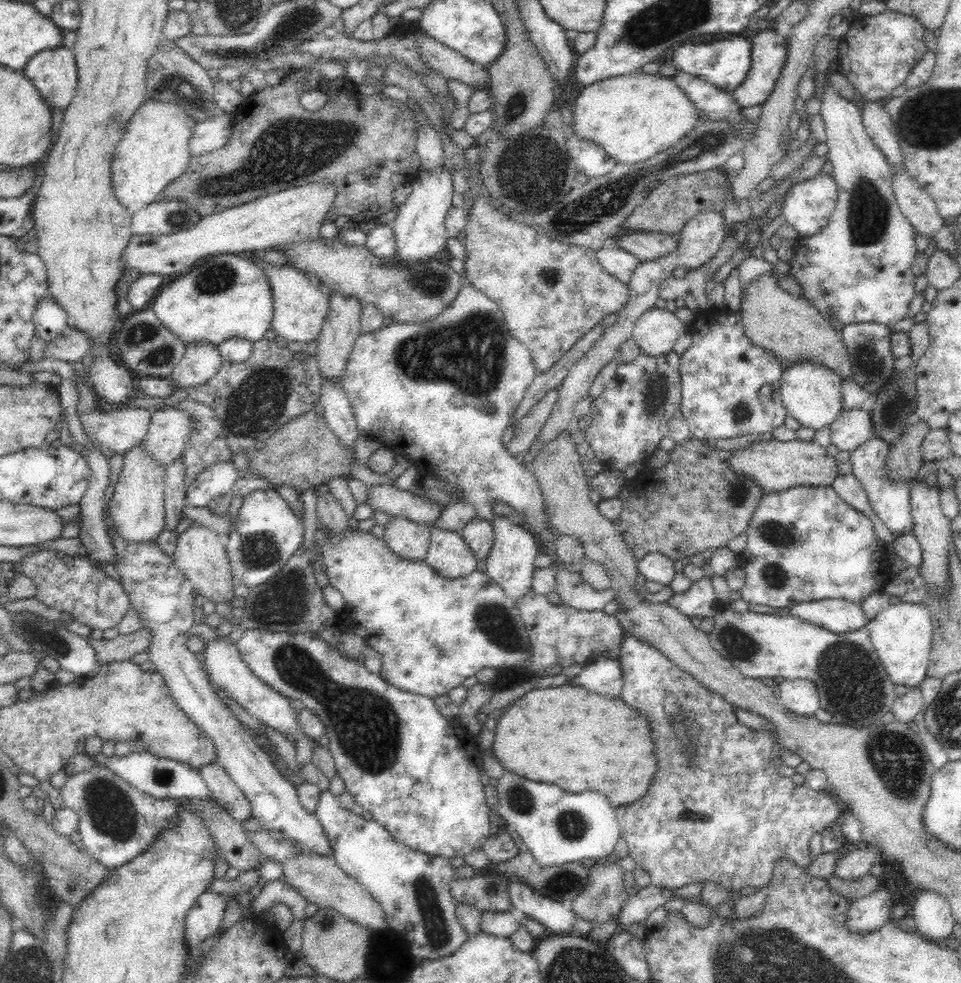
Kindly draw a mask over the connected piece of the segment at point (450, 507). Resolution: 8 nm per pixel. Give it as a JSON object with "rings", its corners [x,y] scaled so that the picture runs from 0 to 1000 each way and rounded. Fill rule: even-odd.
{"rings":[[[479,507],[475,511],[463,511],[458,525],[452,531],[443,533],[443,536],[447,539],[458,538],[481,543],[484,533],[487,533],[493,526],[497,526],[495,516]]]}

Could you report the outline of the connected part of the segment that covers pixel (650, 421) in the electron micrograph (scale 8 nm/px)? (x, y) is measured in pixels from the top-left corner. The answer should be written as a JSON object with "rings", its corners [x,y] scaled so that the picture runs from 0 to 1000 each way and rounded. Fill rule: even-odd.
{"rings":[[[704,356],[682,363],[666,357],[662,366],[642,372],[639,384],[626,401],[616,407],[615,417],[612,420],[613,433],[608,438],[609,448],[620,466],[630,471],[631,477],[649,480],[658,476],[664,469],[671,469],[683,462],[689,448],[696,444],[696,429],[709,413],[708,363],[708,357]]]}

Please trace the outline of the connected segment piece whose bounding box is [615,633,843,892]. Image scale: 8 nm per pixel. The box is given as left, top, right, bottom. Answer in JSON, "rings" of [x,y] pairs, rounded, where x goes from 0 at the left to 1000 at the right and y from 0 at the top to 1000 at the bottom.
{"rings":[[[650,644],[645,651],[643,674],[648,686],[645,710],[674,732],[685,771],[685,783],[674,806],[651,820],[640,821],[655,871],[662,882],[674,887],[676,899],[703,905],[720,898],[741,896],[755,906],[766,907],[775,902],[800,901],[806,879],[814,874],[836,884],[841,881],[845,877],[843,855],[876,829],[877,821],[866,806],[829,799],[814,788],[803,776],[806,755],[801,746],[770,737],[761,714],[730,699],[684,659]]]}

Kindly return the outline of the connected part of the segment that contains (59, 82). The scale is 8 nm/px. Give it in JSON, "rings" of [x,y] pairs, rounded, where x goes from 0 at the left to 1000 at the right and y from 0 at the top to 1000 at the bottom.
{"rings":[[[68,47],[44,51],[36,55],[29,61],[23,73],[33,83],[35,90],[40,91],[40,95],[53,114],[56,114],[58,110],[67,114],[79,96],[81,77],[77,54]]]}

